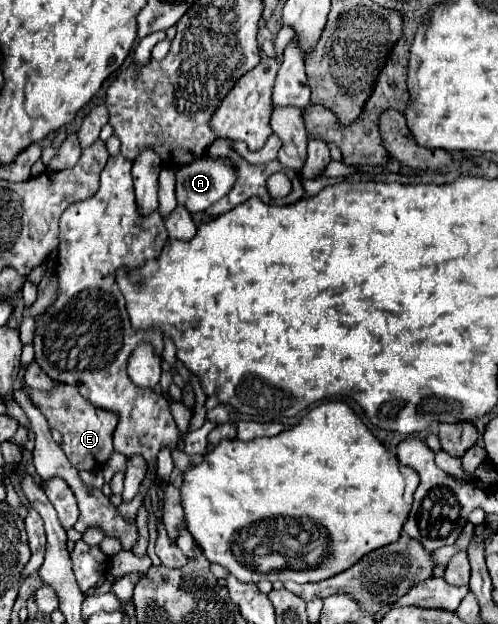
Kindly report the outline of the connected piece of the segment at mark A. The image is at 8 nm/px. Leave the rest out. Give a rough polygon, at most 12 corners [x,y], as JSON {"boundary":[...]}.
{"boundary":[[199,158],[175,168],[177,204],[191,214],[221,200],[233,164]]}

